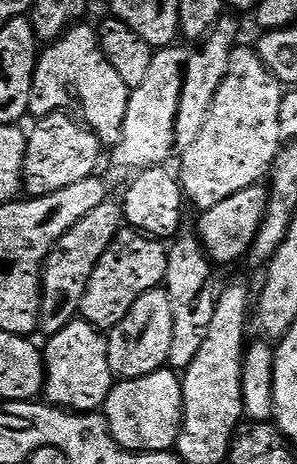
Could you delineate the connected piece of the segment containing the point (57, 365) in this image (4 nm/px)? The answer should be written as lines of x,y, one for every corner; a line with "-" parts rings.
76,317
60,333
49,336
44,343
44,362
46,365
46,381
44,399
49,406
61,407
63,411
75,413
94,413
105,408
106,398
110,396
116,382
108,365
107,336
81,317

